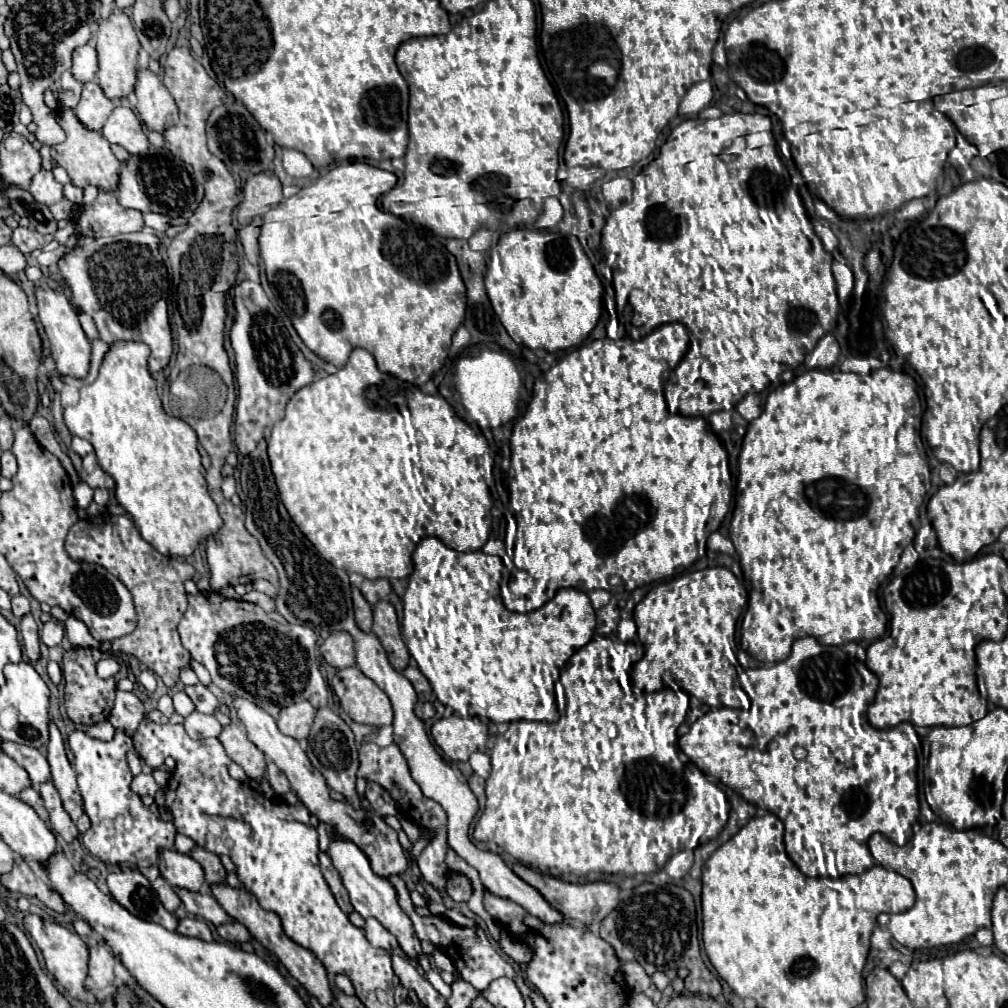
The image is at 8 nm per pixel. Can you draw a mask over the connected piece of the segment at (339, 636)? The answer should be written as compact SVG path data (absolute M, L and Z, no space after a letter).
M332 633L322 645L320 645L320 655L326 659L328 665L336 669L352 667L354 665L354 641L350 633Z

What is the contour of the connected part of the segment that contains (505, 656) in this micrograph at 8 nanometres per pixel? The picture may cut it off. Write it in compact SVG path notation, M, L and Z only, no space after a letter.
M424 537L412 553L412 561L414 573L402 597L402 638L418 669L430 681L438 701L452 707L460 717L486 717L494 723L520 719L558 721L554 684L568 657L584 647L596 629L596 615L588 595L580 589L560 589L554 599L530 611L530 615L512 613L500 599L499 584L504 569L500 557L486 555L484 551L458 553L436 537Z

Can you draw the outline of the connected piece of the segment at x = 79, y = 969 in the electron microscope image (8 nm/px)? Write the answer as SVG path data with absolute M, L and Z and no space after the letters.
M30 913L24 917L24 929L32 937L32 941L36 941L36 945L40 947L48 973L54 975L54 979L66 989L70 997L78 999L80 1003L100 1003L100 999L84 987L84 979L88 973L88 947L80 935L68 931L58 923L44 923L38 915L30 915Z

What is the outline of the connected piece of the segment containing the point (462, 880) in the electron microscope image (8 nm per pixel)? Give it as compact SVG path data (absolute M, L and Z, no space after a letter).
M450 873L448 883L446 883L446 893L448 893L448 897L452 897L454 901L468 901L468 899L470 899L470 893L472 893L470 881L468 881L464 875Z

